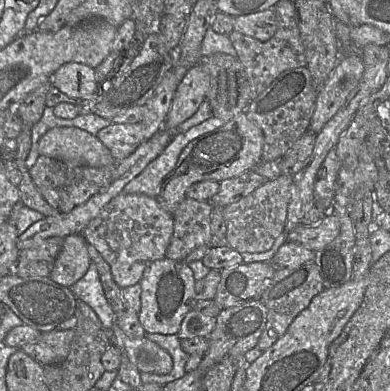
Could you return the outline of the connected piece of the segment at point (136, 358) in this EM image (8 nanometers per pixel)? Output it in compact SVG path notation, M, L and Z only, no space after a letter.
M114 324L110 330L112 332L112 344L121 350L122 354L136 367L139 372L167 374L172 370L173 360L170 354L155 342L149 340L145 336L140 338L130 337L116 324Z

